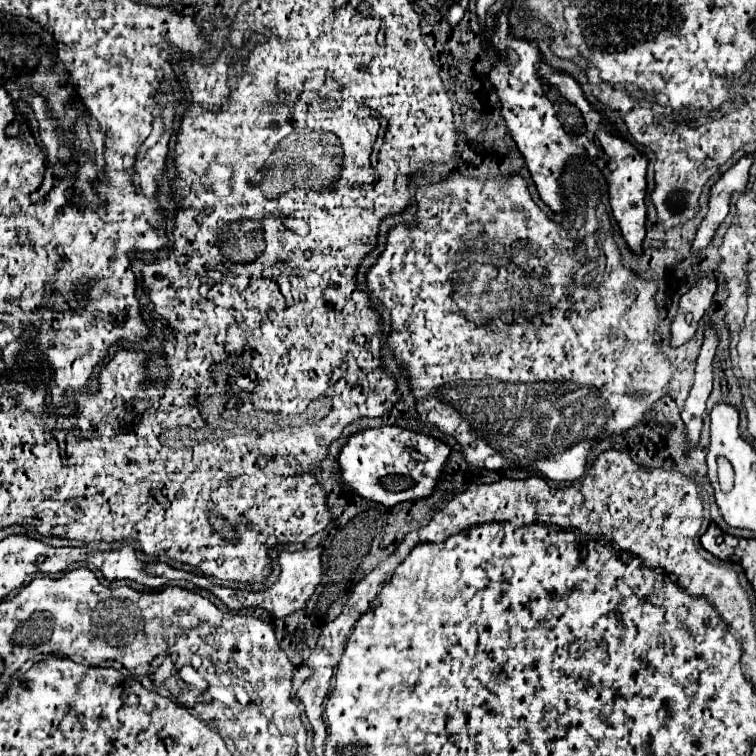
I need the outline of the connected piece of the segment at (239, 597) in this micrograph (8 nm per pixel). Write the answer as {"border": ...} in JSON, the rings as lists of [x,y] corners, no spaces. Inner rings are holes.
{"border":[[[316,547],[316,549],[302,549],[302,551],[294,551],[294,553],[292,551],[282,551],[280,557],[278,557],[280,567],[282,567],[280,579],[278,579],[278,583],[274,583],[270,589],[266,589],[262,593],[254,595],[254,593],[244,591],[244,589],[230,589],[228,587],[214,587],[212,593],[217,595],[228,608],[262,607],[262,609],[270,611],[274,617],[284,619],[284,617],[288,617],[288,615],[304,609],[306,603],[308,603],[308,599],[312,597],[312,593],[320,585],[322,575],[324,575],[320,555],[322,555],[320,547]]]}

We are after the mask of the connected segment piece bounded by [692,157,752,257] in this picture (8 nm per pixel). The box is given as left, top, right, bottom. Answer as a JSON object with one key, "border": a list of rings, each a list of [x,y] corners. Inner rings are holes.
{"border":[[[746,157],[746,159],[740,159],[734,167],[730,167],[712,187],[710,191],[710,209],[708,209],[708,215],[704,217],[704,221],[700,223],[698,227],[698,233],[696,233],[696,239],[692,243],[692,255],[698,257],[700,251],[712,241],[716,229],[720,227],[720,223],[726,219],[728,215],[728,205],[730,205],[730,199],[734,193],[742,193],[744,187],[746,187],[746,181],[748,181],[748,169],[752,165],[752,159]]]}

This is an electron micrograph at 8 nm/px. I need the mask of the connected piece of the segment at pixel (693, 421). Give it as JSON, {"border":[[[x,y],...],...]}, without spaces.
{"border":[[[706,329],[702,351],[700,351],[698,363],[696,363],[694,385],[692,385],[688,399],[684,403],[684,409],[680,413],[680,417],[686,425],[686,441],[690,447],[696,447],[700,441],[702,419],[704,419],[704,411],[706,411],[706,399],[712,391],[712,359],[716,353],[716,345],[718,345],[716,331]]]}

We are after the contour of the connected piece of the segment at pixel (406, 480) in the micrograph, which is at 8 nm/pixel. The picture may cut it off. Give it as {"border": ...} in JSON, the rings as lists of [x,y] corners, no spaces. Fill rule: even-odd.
{"border":[[[380,427],[380,429],[366,429],[364,433],[356,433],[350,437],[350,441],[342,447],[338,457],[338,467],[342,473],[342,485],[346,489],[354,489],[360,497],[372,499],[376,503],[382,503],[386,507],[394,507],[402,501],[414,501],[430,497],[440,483],[442,471],[446,467],[446,461],[450,457],[450,445],[446,445],[440,439],[434,439],[430,435],[420,435],[402,427]],[[420,455],[426,455],[426,461],[420,461]]]}

